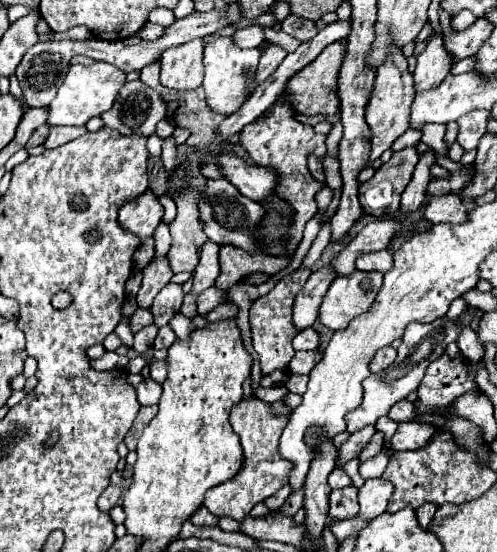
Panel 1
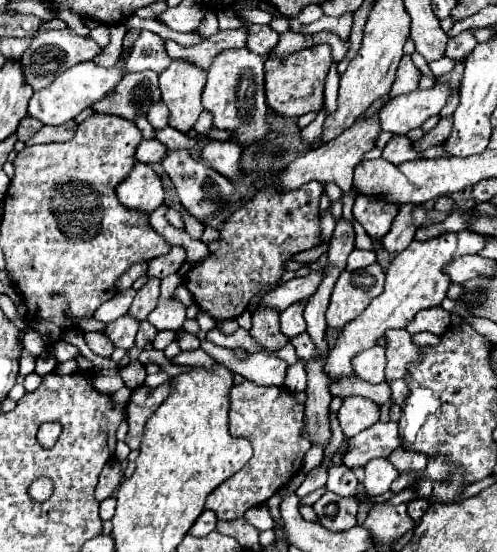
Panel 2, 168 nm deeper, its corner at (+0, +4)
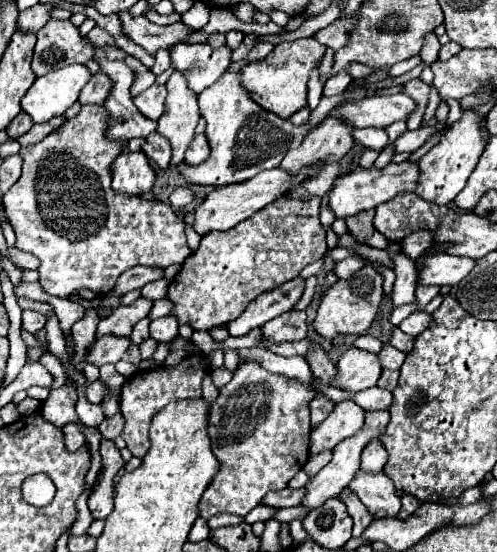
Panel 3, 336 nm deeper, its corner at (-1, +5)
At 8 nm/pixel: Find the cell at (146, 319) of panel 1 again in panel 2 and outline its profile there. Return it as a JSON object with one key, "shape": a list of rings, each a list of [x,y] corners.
{"shape":[[[124,315],[112,323],[106,325],[104,335],[114,343],[114,347],[120,347],[128,351],[134,345],[134,337],[138,333],[138,321],[130,319],[130,315]]]}

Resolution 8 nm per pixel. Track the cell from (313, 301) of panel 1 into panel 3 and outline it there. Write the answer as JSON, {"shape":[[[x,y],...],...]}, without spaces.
{"shape":[[[289,310],[267,322],[261,330],[263,336],[271,342],[303,340],[307,338],[307,314],[303,310]]]}

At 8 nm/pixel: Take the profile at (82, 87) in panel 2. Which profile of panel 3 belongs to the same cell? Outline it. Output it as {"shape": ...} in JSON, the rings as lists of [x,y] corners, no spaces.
{"shape":[[[83,64],[45,74],[37,78],[31,90],[23,96],[21,108],[37,124],[43,124],[55,116],[63,116],[65,110],[79,100],[79,94],[91,76],[93,74]]]}

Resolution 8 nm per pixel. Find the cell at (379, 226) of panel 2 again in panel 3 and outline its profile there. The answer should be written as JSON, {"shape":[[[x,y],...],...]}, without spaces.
{"shape":[[[365,210],[355,214],[355,218],[345,218],[349,232],[367,246],[373,248],[385,248],[387,246],[387,238],[383,238],[383,234],[379,234],[379,230],[375,230],[371,218],[375,216],[375,210]]]}

